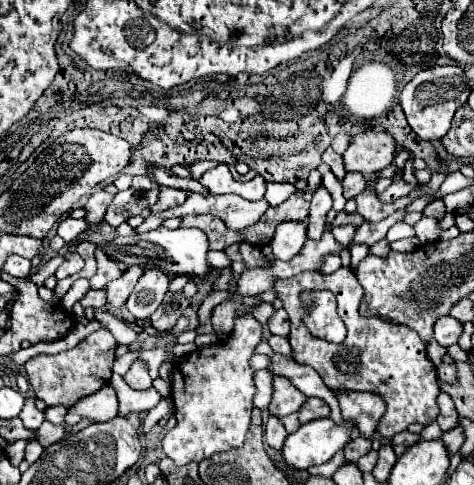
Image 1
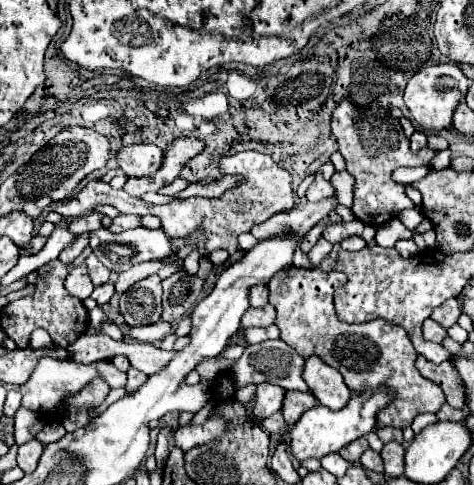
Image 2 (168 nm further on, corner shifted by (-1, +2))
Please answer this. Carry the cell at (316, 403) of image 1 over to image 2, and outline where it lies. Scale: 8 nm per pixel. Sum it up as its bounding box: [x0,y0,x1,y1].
[283,391,317,425]

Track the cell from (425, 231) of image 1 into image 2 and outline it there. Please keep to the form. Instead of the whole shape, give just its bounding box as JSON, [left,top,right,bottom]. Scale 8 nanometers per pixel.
[399,207,423,229]

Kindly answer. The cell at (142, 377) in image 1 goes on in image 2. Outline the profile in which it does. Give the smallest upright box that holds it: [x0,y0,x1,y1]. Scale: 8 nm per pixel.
[21,357,127,417]

